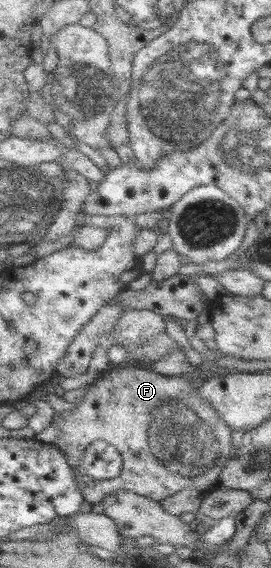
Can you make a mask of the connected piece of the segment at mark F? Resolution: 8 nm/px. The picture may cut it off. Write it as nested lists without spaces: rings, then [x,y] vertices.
[[[120,365],[113,367],[106,376],[100,377],[94,383],[89,385],[87,393],[81,403],[75,405],[74,409],[68,412],[54,414],[53,422],[63,431],[63,435],[57,439],[57,446],[64,451],[66,459],[70,461],[73,467],[81,465],[82,458],[85,456],[87,447],[98,440],[106,440],[108,443],[115,445],[118,451],[122,454],[124,463],[121,475],[114,479],[94,480],[92,478],[78,476],[77,480],[81,483],[81,490],[84,493],[85,501],[91,505],[99,504],[103,499],[115,491],[125,489],[133,491],[138,495],[146,496],[154,501],[161,502],[163,499],[169,498],[171,495],[176,495],[179,491],[184,491],[187,487],[215,487],[215,483],[221,478],[219,475],[225,471],[225,465],[231,458],[231,447],[233,444],[233,430],[225,419],[218,415],[218,411],[212,407],[210,403],[202,394],[199,388],[194,388],[192,382],[182,376],[167,376],[162,375],[160,372],[154,371],[150,366],[138,365]]]

